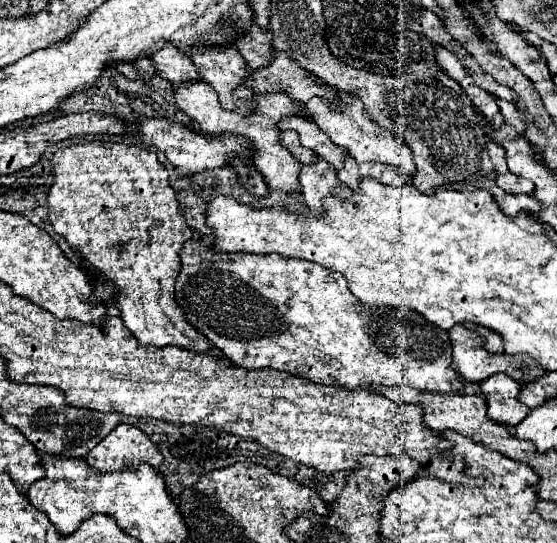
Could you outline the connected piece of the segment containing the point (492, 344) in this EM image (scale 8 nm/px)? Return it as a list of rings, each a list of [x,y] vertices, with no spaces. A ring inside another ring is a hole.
[[[468,324],[470,330],[476,330],[480,336],[484,336],[486,340],[486,350],[490,352],[504,352],[504,342],[502,342],[502,336],[496,332],[492,332],[490,328],[484,328],[484,326],[476,326],[476,324]]]

